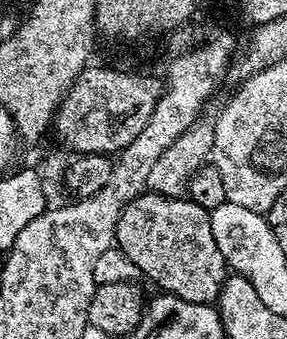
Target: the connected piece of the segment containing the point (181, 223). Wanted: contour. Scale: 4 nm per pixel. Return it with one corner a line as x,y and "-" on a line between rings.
145,191
144,195
134,198
126,210
122,210
122,218
118,218
116,227
115,247
121,248
130,262
134,262
137,273
153,280
161,293
195,304
212,304
219,301
220,287
228,279
230,269
215,241
209,213
209,209
195,204
191,198
161,196
156,192

